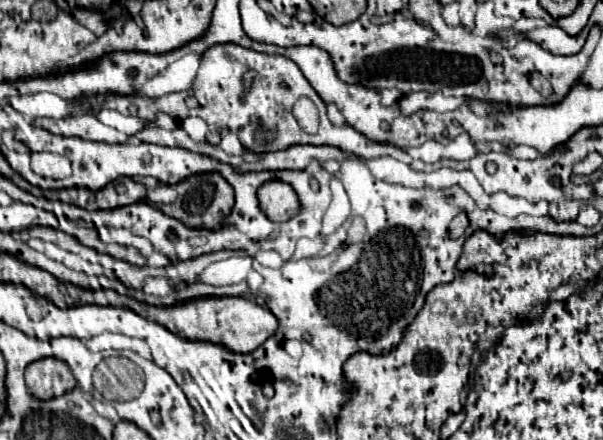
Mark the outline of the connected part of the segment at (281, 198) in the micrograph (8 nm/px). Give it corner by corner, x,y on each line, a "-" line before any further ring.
281,180
265,182
257,190
257,198
259,198
263,214
273,222
291,220
301,210
301,204
299,204
295,190

